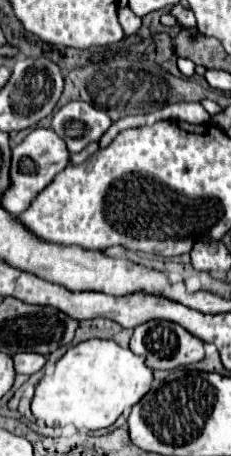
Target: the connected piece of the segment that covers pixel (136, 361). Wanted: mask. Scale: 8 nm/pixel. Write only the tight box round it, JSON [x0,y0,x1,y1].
[31,340,153,430]

